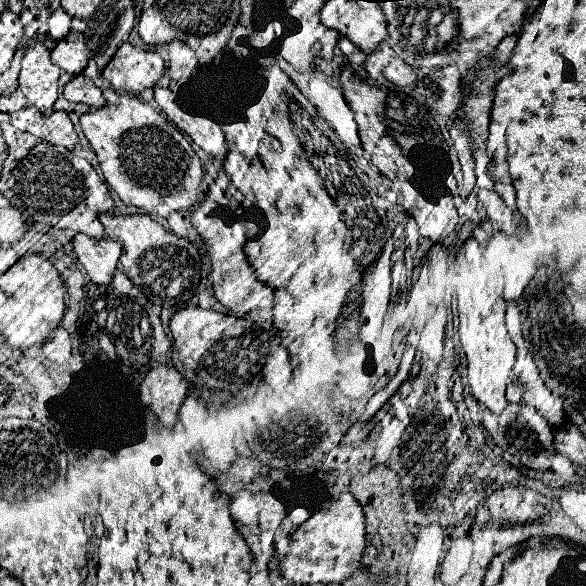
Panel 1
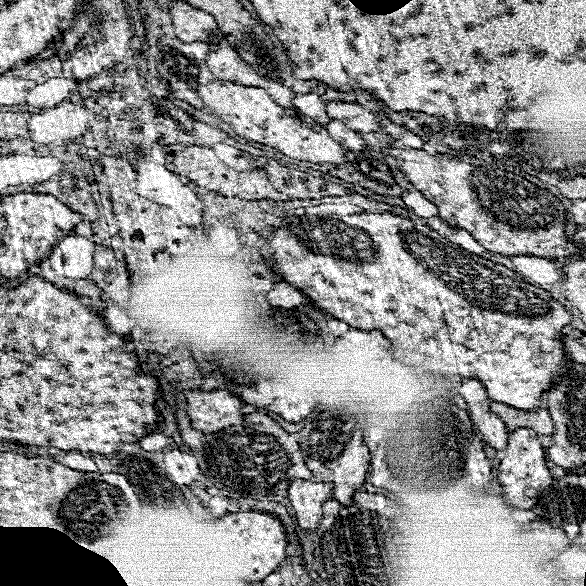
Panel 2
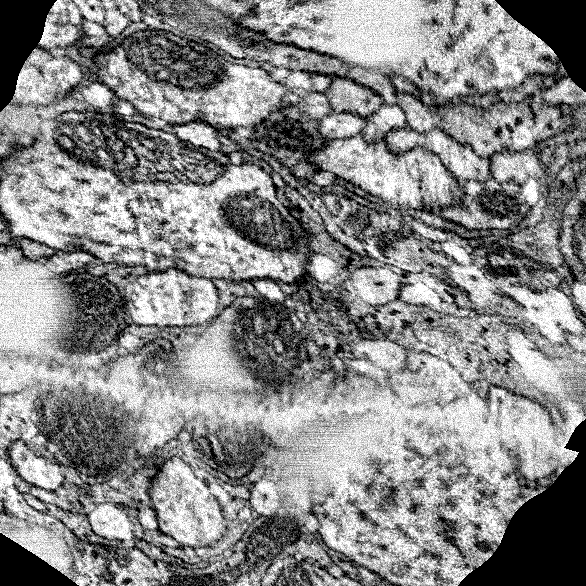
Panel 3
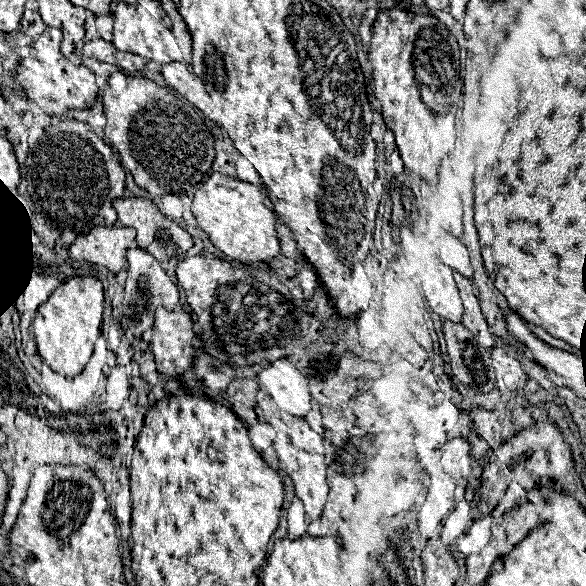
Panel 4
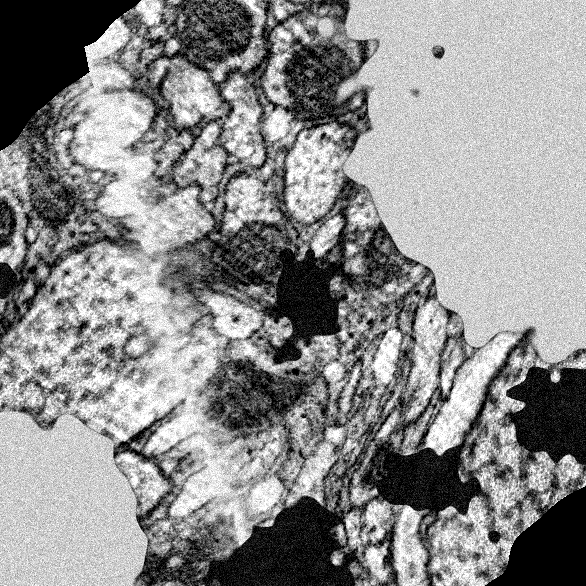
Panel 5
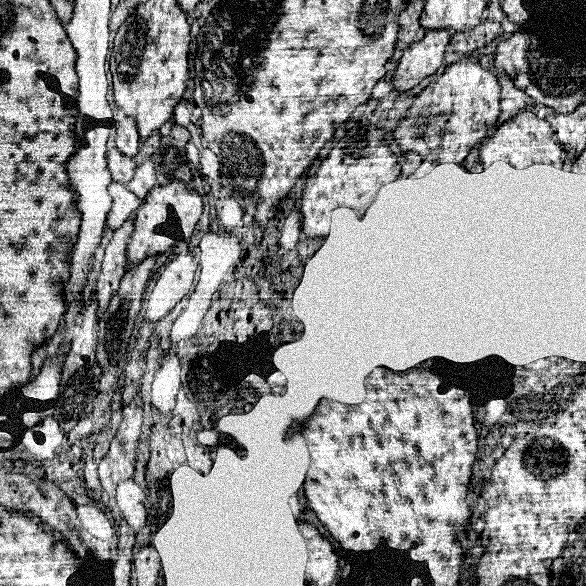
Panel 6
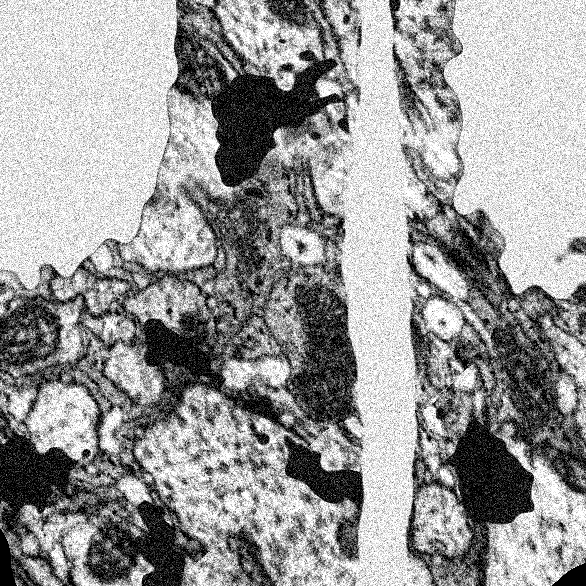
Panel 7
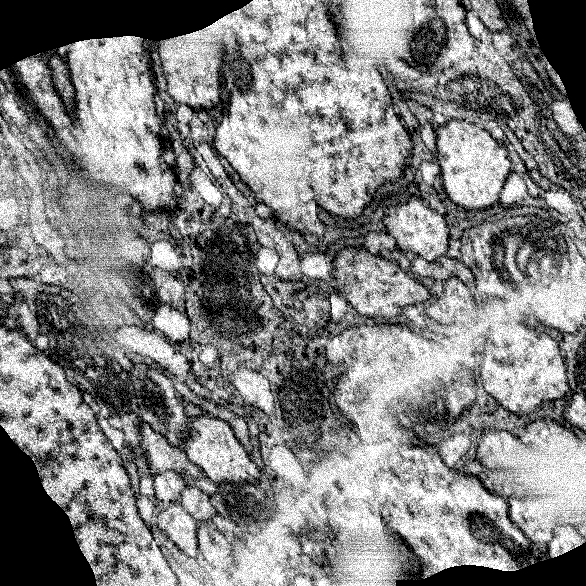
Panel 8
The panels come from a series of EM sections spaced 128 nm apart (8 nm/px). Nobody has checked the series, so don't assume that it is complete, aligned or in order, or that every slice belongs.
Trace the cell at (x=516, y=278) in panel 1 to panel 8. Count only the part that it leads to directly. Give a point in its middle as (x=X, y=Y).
(x=167, y=485)

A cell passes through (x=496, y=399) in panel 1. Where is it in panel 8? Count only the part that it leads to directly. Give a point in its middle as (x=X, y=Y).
(x=210, y=444)

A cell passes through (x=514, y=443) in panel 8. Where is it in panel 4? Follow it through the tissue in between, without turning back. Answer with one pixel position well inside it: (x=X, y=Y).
(x=177, y=77)

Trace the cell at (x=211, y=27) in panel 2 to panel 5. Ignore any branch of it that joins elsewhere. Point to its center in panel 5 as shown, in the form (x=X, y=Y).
(x=373, y=530)

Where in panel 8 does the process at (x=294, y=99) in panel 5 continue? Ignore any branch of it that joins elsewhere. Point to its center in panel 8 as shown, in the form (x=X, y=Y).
(x=523, y=369)

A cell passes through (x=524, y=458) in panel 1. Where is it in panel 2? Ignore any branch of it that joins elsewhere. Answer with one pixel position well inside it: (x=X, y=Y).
(x=181, y=62)

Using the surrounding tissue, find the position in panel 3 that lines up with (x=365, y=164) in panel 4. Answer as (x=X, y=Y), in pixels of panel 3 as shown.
(x=209, y=163)

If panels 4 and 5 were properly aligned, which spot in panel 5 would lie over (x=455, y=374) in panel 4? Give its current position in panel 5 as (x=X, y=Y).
(x=344, y=483)

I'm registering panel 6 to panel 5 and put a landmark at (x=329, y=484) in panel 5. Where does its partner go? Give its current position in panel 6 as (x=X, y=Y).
(x=126, y=423)

